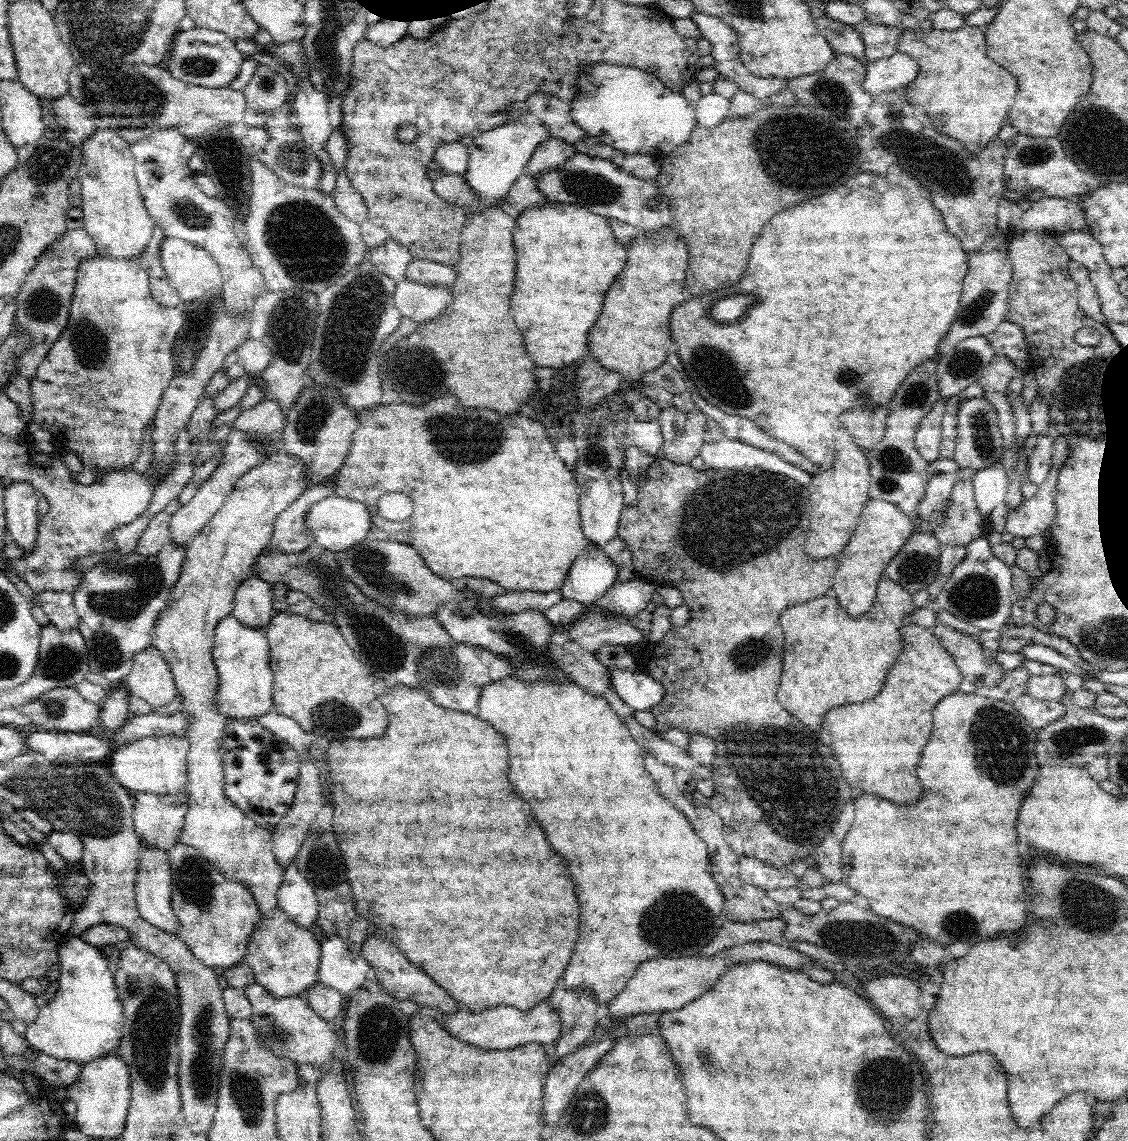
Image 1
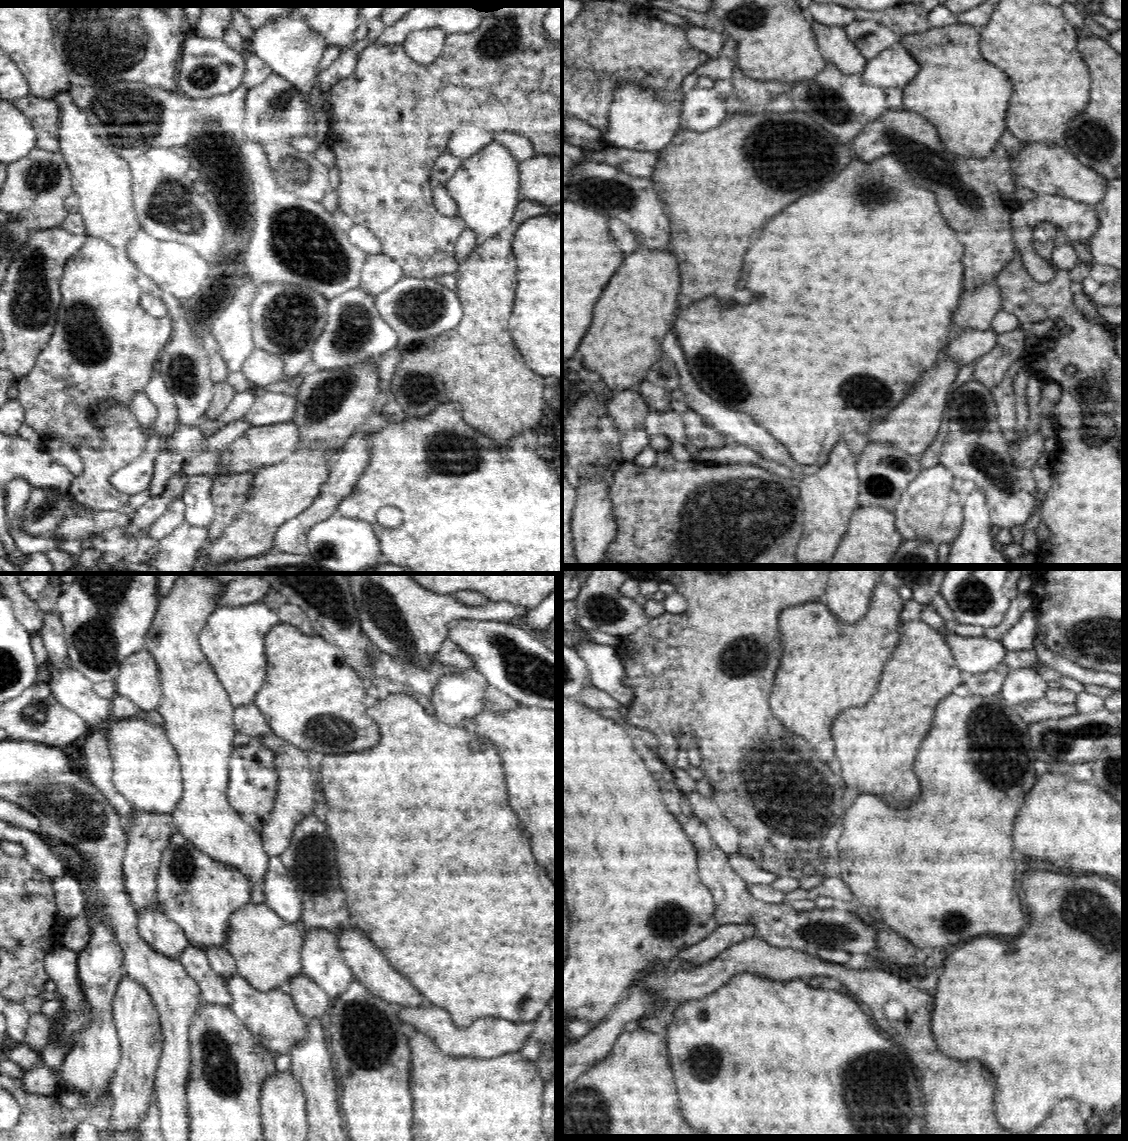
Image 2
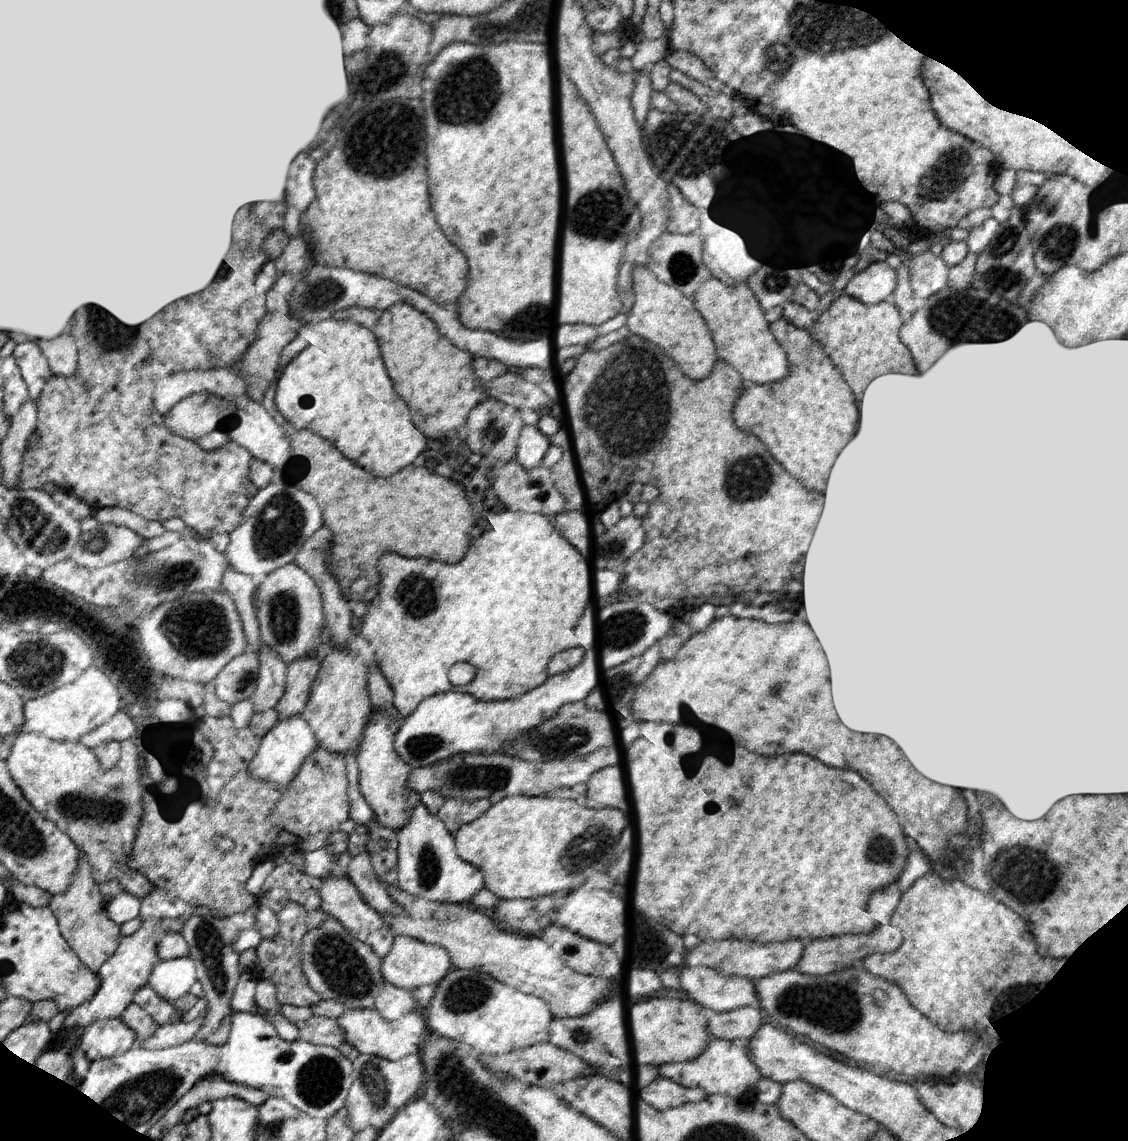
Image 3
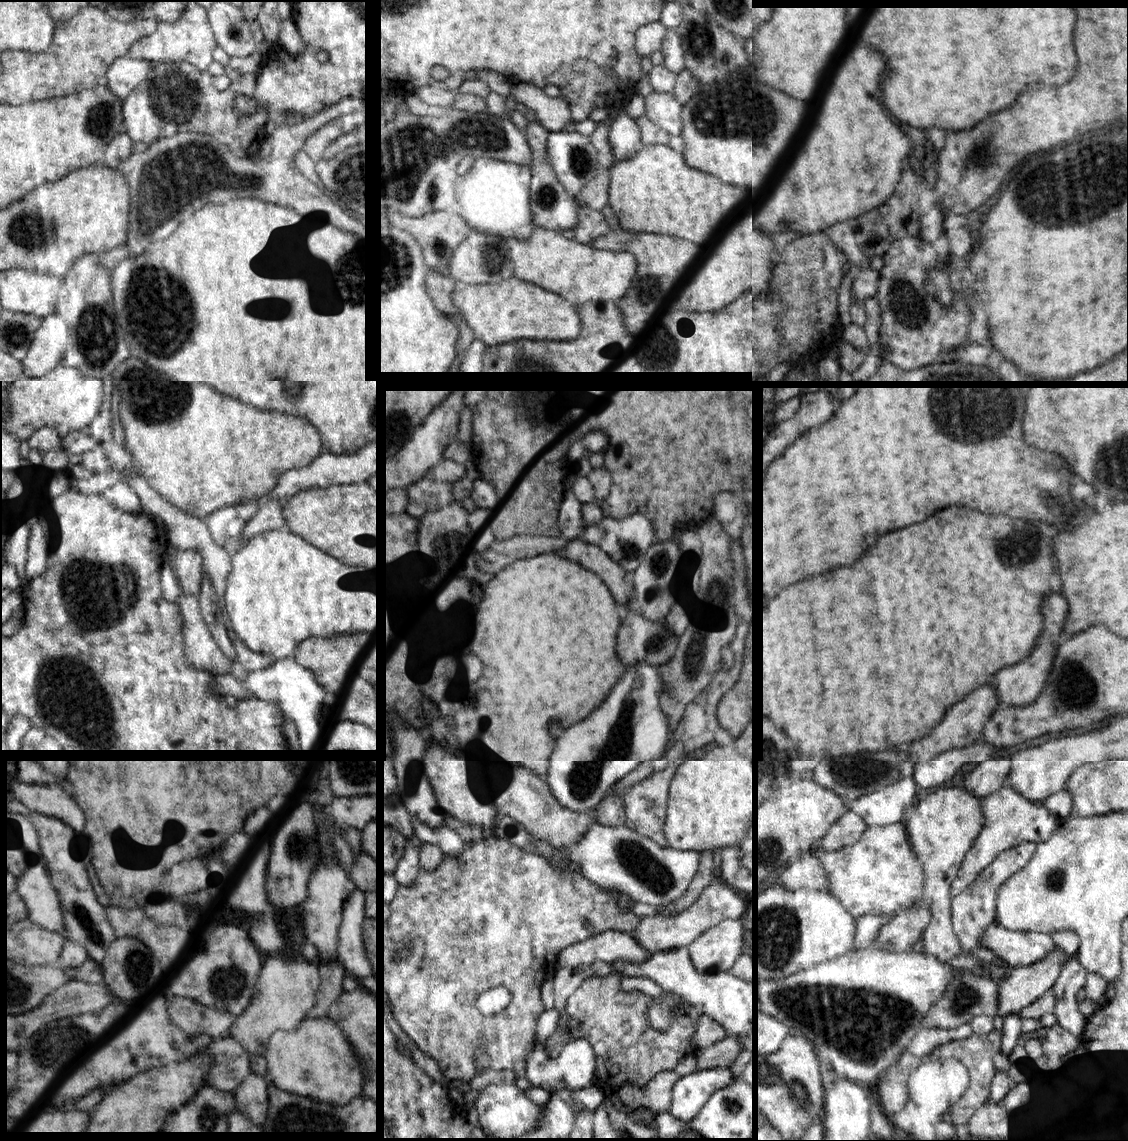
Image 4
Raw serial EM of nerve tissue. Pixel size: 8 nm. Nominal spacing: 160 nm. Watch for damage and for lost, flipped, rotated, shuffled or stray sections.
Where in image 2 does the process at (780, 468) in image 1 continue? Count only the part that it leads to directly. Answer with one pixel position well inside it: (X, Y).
(732, 454)

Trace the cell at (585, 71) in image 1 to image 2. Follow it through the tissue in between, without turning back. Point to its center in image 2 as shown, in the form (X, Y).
(640, 120)

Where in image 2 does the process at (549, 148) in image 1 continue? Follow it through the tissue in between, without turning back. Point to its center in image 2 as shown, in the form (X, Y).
(545, 180)

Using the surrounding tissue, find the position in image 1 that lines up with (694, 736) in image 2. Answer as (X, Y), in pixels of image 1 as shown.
(702, 743)

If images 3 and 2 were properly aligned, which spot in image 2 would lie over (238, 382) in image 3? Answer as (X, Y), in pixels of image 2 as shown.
(514, 191)

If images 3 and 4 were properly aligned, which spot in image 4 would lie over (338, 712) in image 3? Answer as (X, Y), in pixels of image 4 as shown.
(485, 820)

